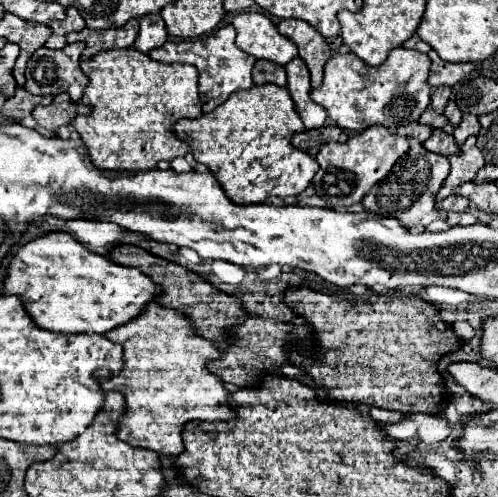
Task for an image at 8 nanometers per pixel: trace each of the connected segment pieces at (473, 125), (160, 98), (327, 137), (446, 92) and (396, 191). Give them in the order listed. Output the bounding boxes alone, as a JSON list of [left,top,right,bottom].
[[454,113,480,145],[72,49,202,171],[292,127,342,153],[430,87,450,113],[362,139,450,227]]

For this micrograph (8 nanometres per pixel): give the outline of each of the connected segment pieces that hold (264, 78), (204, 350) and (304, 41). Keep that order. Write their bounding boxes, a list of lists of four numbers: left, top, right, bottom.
[[252,61,286,87],[108,303,236,459],[278,19,332,87]]

